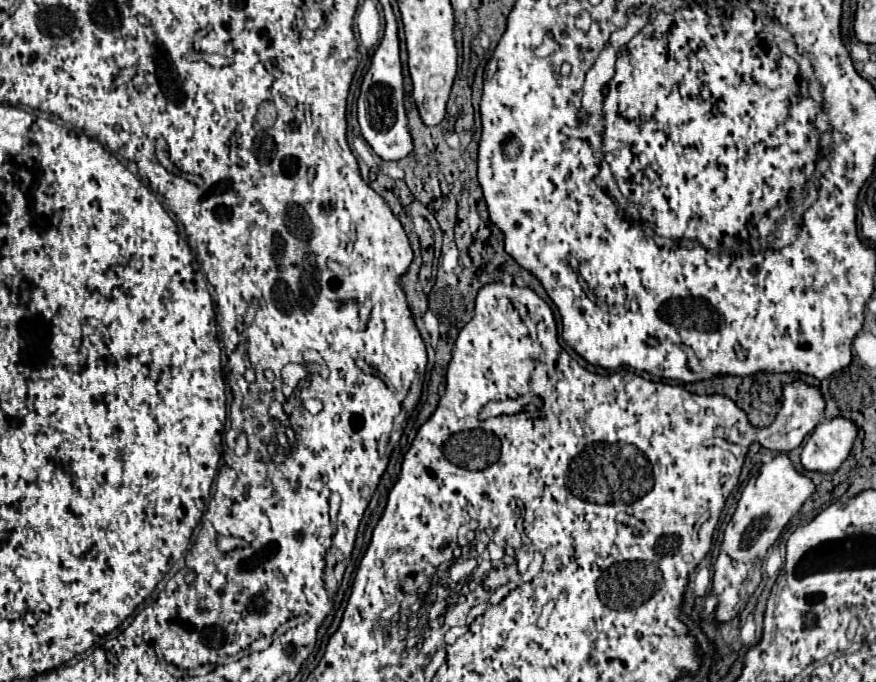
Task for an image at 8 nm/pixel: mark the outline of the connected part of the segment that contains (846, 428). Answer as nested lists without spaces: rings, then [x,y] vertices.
[[[835,416],[821,422],[809,436],[801,452],[801,464],[807,470],[835,472],[849,456],[857,438],[857,424],[851,418]]]

